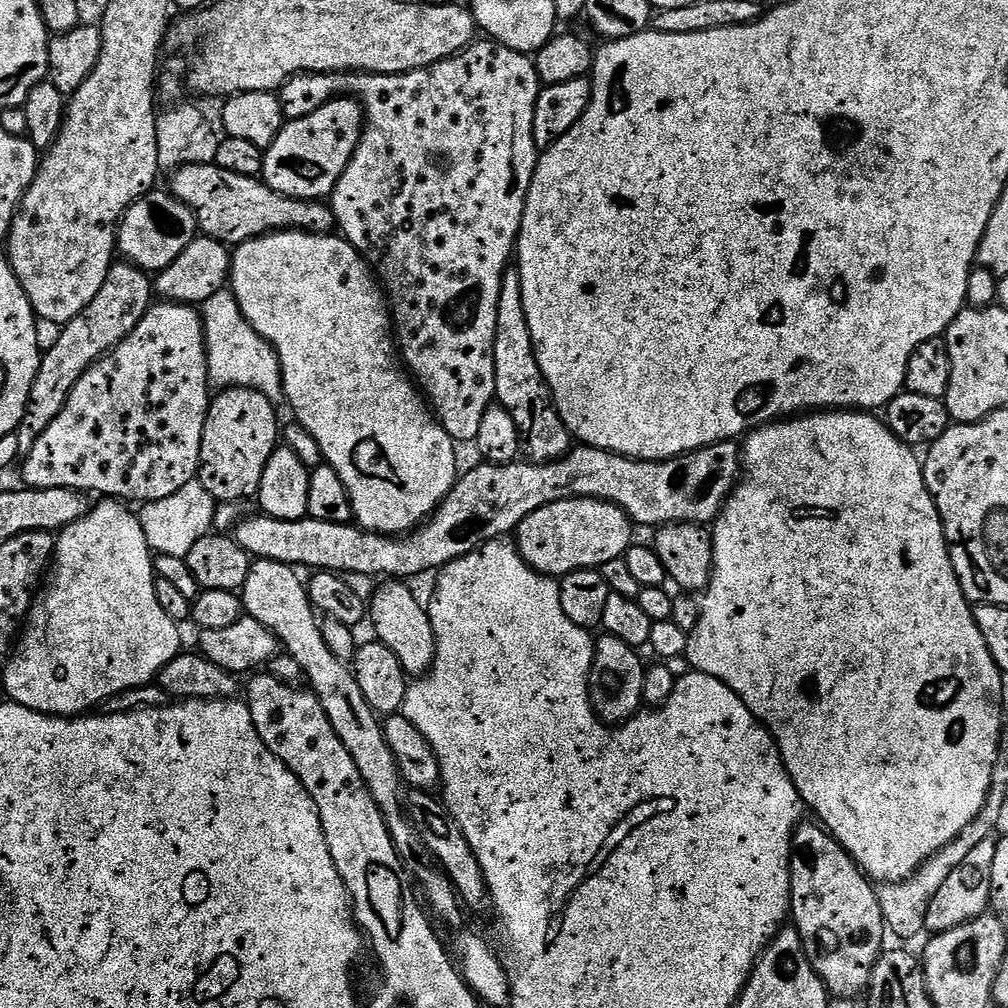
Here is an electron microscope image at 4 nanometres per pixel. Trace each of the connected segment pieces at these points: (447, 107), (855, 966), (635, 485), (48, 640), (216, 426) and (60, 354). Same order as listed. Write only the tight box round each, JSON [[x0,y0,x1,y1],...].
[[278,38,541,442],[791,823,885,997],[234,440,742,582],[2,498,182,718],[199,388,282,502],[14,262,154,454]]

